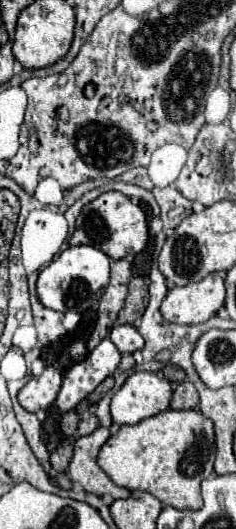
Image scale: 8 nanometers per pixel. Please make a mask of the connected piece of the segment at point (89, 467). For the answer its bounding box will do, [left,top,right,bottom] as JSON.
[69,426,131,498]

